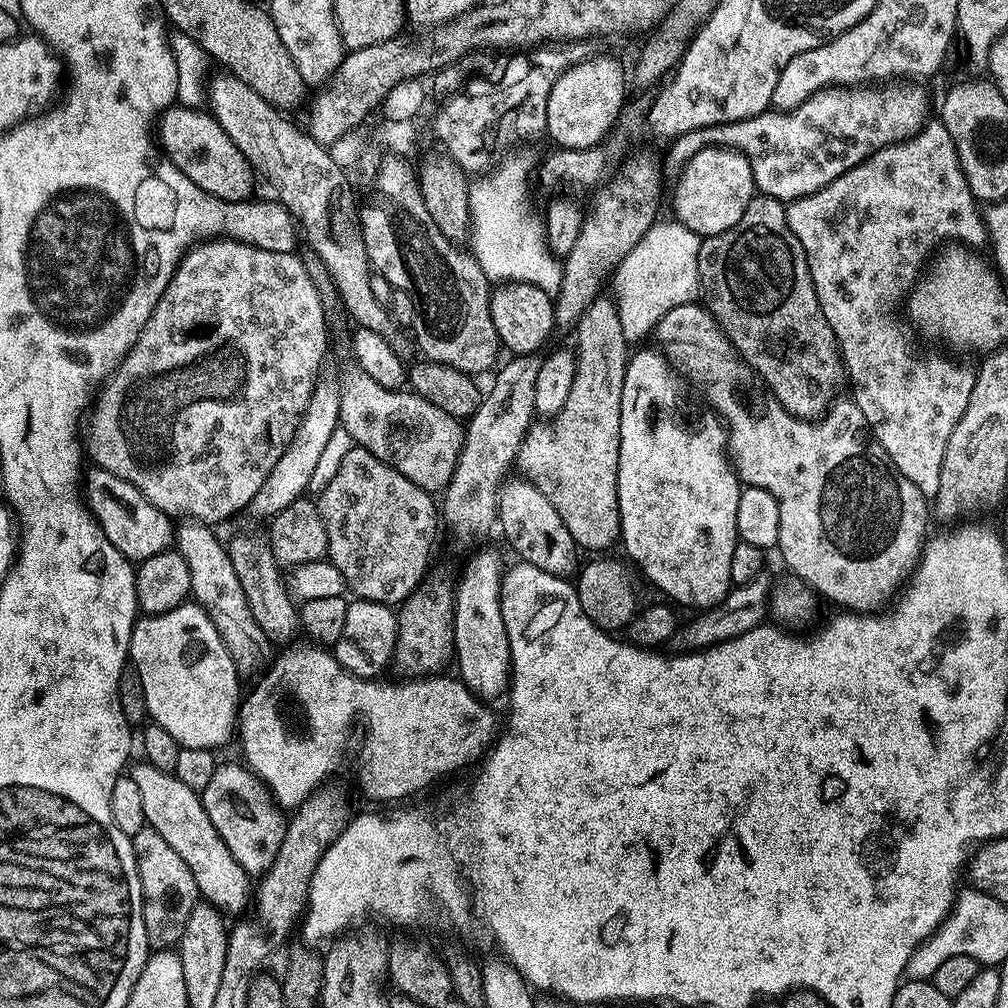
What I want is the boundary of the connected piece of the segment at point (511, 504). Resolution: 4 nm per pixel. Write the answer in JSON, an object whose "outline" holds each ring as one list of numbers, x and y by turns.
{"outline":[[525,478,505,479,500,485,500,497,496,503,498,528,504,531,508,544,517,552,519,559,530,566,538,566,538,570,546,570,546,574,567,577,572,567,575,569,578,545,566,530,566,522,558,518,558,510,550,506,546,494,538,490,531,481]]}

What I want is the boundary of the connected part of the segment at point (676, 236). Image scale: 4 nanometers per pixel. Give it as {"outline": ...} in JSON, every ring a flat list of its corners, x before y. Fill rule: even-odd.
{"outline":[[660,220,653,224,634,249,630,250,630,254,616,266,612,276,616,292,614,299,619,310,619,321,622,322,622,334,625,335,629,344,636,344,644,339,675,306,693,303,699,297,701,291,698,278,698,250,701,239,696,232,690,231,680,221]]}

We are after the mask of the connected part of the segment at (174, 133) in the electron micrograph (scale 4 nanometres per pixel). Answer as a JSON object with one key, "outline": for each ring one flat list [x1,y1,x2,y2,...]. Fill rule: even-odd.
{"outline":[[183,106,167,109,158,120,158,144,162,152,164,147,163,155,175,168,182,170,182,174,186,174,190,182,194,182,211,196,238,201,245,199,252,188,253,169,242,150,238,150,238,146,228,137,226,130,222,130,211,111]]}

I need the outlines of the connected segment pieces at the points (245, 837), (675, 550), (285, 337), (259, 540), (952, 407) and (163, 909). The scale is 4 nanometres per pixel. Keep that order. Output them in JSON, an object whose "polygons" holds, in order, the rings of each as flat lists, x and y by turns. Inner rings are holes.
{"polygons":[[[221,763,214,770,214,778,210,778,210,783,204,787,202,799,214,830,218,830,222,842,226,842,230,854,244,868,245,873,267,872,282,846,286,816,274,805,264,785,243,763]],[[644,348,641,352,633,351,628,357,626,378,622,382,622,418,620,419,620,453,618,454,618,506,620,507,620,540,628,551,627,559,653,584,661,588,669,601,677,600,691,610,713,608,726,594,731,592,734,585,730,578,730,558,734,555,734,546,738,542,736,534,736,515,738,514,738,498,742,491,742,481,730,459,730,436,723,423,711,428,708,424,688,424,684,416,676,411,680,408,680,380,674,371,667,355,663,351,655,352,652,348]],[[208,238,184,253,183,260,172,275,162,298,154,306,146,326,140,332,134,346,116,366,116,371,99,385,90,404,88,429,83,429,82,444,86,456,97,468,105,468,110,474,130,482,153,504,172,518,191,518,202,524,216,526,219,520,228,520,239,508,247,509,254,494,262,490,262,482,274,470,278,458,290,446,294,430,298,430,310,402,310,394,322,375,320,367,328,352,328,320,324,317,325,297,314,286,308,273,308,264,291,252,271,252,243,244,231,238]],[[263,531,236,532,227,537,226,547,230,562,234,562,234,574,238,574,238,582,242,585,242,594,246,594,250,614,254,614,254,622,258,622,269,641,274,642,278,636,291,637,294,632,292,627,298,624,298,608,295,603,292,605,293,593,286,583,285,573,274,558,272,543,267,535]],[[932,118,908,140,880,148,822,190,793,200,786,208,790,230,802,242,808,259,818,306,822,306,822,314,826,314,826,322,830,322,830,330,834,330,836,345,840,347,842,368,846,380,852,383,851,399,862,410,872,437,882,446,890,462,918,486,925,498,938,494,946,442,950,442,954,426,966,414,966,402,970,402,976,373,948,356,920,348,911,326,899,320,892,308,898,307,904,296,913,295,928,255,943,240,961,240,969,244,964,245,969,249,989,243,988,225,979,207,966,182,950,130,939,119]],[[147,826,138,830,138,834,132,836,132,849,136,852,138,878,142,882,142,914,148,947,152,950,175,949,184,936,186,922,190,922,190,914,201,899,194,874,190,874,190,866,182,862,182,857,168,845,162,834,158,834,158,830]]]}

